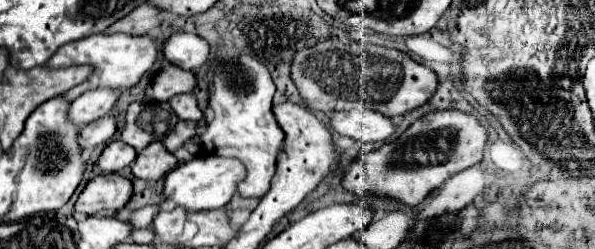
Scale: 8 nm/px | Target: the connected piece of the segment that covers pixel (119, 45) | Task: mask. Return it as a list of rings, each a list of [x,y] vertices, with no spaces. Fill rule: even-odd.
[[[115,33],[115,35],[93,35],[93,37],[85,37],[81,41],[63,45],[61,49],[57,49],[57,53],[47,61],[47,67],[71,67],[71,65],[93,65],[93,75],[73,87],[69,93],[65,93],[63,97],[67,101],[75,101],[81,93],[89,91],[89,89],[97,89],[97,87],[113,87],[113,89],[131,89],[133,85],[137,85],[141,81],[141,77],[155,65],[159,55],[159,45],[155,41],[153,35],[125,35],[125,33]]]

